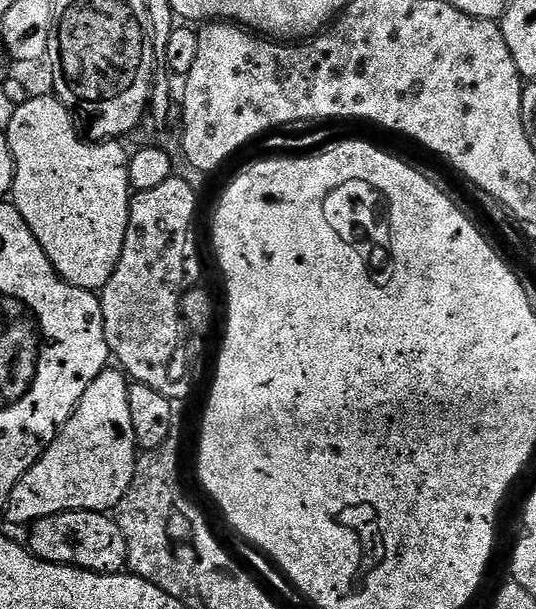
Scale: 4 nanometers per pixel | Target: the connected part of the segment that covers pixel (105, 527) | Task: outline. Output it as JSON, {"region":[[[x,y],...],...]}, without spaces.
{"region":[[[76,509],[70,513],[56,513],[34,521],[28,533],[27,548],[41,561],[73,565],[92,573],[119,573],[129,563],[127,539],[116,520],[104,512],[92,513]]]}

